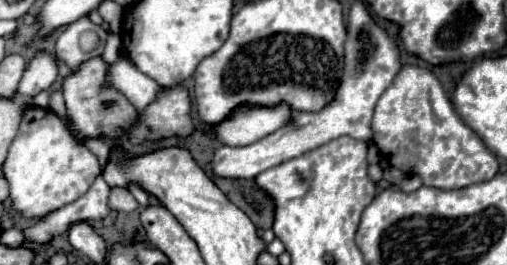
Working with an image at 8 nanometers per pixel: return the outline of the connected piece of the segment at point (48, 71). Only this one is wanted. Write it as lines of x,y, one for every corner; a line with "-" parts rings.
37,51
23,73
23,79
19,83
19,93
33,97
39,91
49,89
55,77
57,77
57,59
47,51

